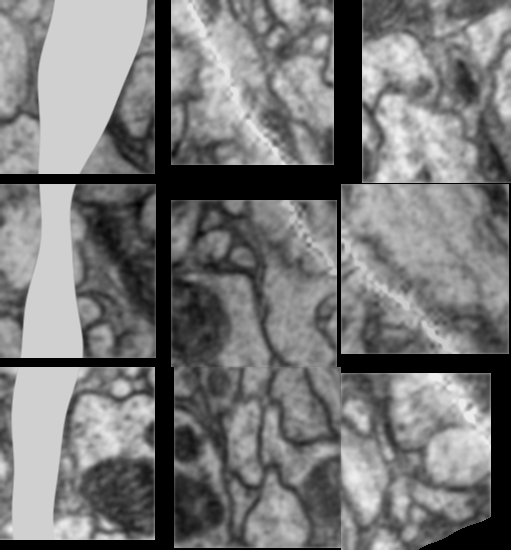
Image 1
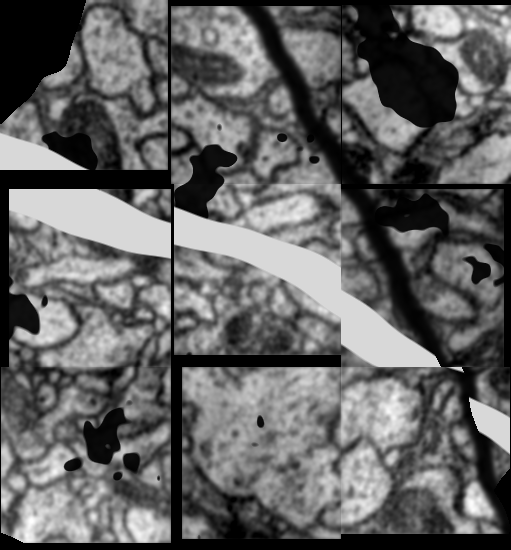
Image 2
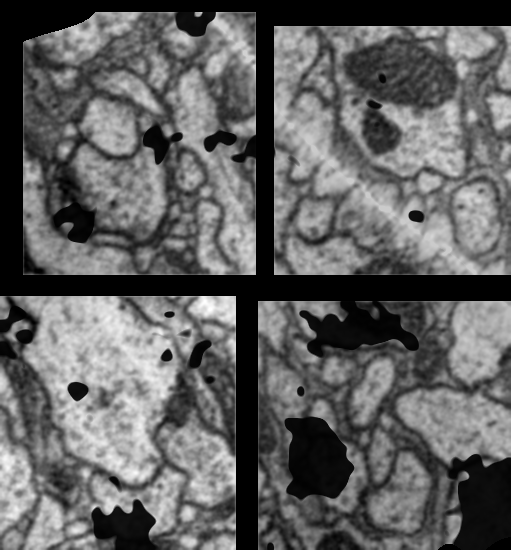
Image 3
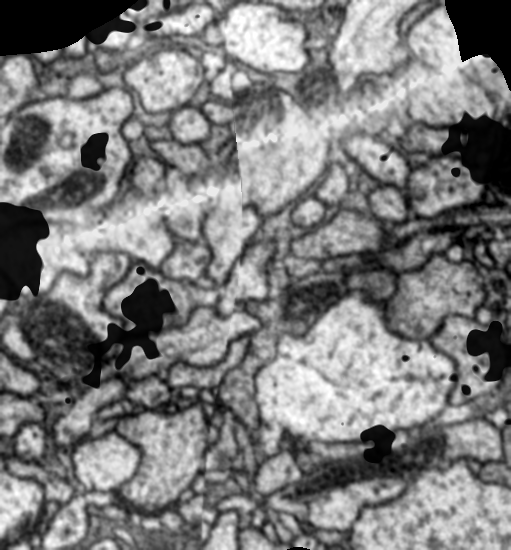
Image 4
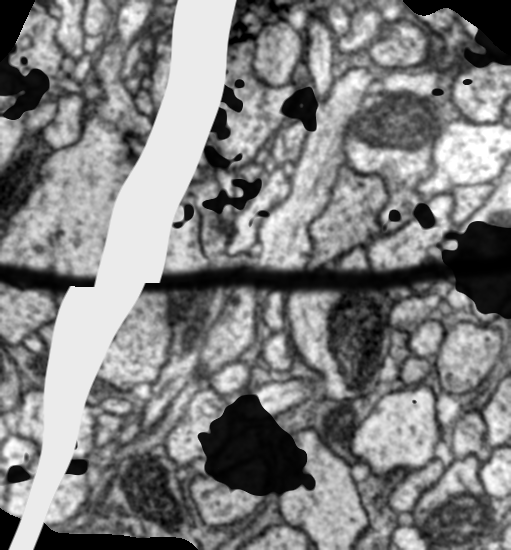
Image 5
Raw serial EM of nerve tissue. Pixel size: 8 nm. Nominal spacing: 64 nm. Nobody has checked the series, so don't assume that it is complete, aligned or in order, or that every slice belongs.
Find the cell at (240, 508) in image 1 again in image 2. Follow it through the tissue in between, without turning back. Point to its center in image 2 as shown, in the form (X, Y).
(163, 60)

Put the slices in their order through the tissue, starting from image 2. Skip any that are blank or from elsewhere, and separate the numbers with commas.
2, 4, 5, 3, 1

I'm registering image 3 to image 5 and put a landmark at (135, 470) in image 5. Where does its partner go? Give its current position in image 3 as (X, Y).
(326, 549)

